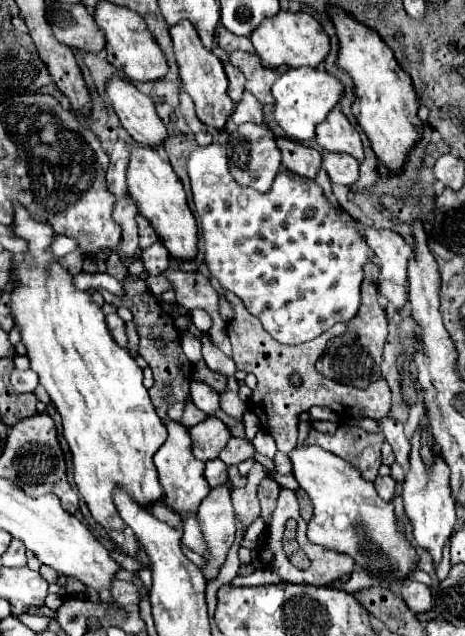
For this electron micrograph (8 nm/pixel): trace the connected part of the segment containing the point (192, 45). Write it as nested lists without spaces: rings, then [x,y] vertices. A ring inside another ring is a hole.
[[[182,20],[176,26],[172,26],[170,36],[174,42],[174,54],[176,54],[176,62],[178,62],[178,78],[180,78],[182,92],[186,92],[194,100],[196,116],[200,122],[204,122],[210,128],[222,130],[226,120],[230,118],[230,114],[236,108],[228,96],[228,80],[226,80],[222,62],[212,52],[206,52],[194,26],[188,20]]]

